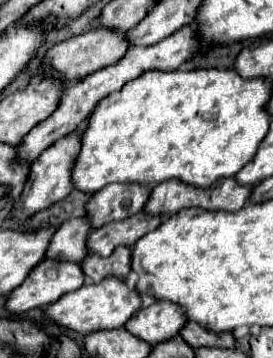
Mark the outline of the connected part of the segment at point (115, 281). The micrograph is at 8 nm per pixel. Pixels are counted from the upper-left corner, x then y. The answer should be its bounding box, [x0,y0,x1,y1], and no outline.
[46,276,142,334]

